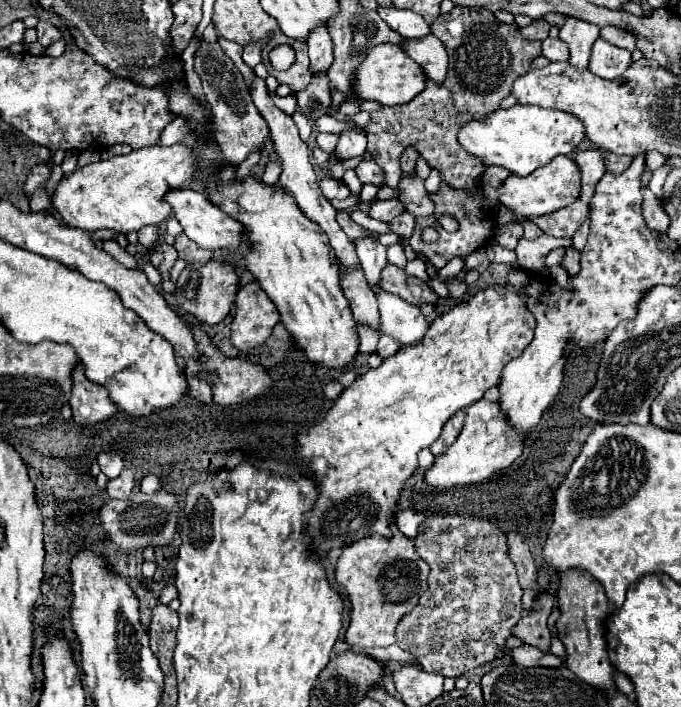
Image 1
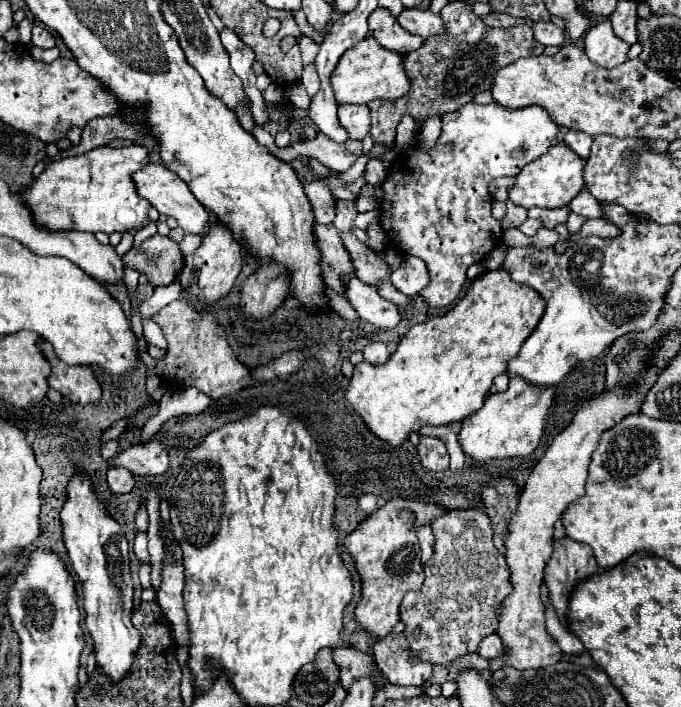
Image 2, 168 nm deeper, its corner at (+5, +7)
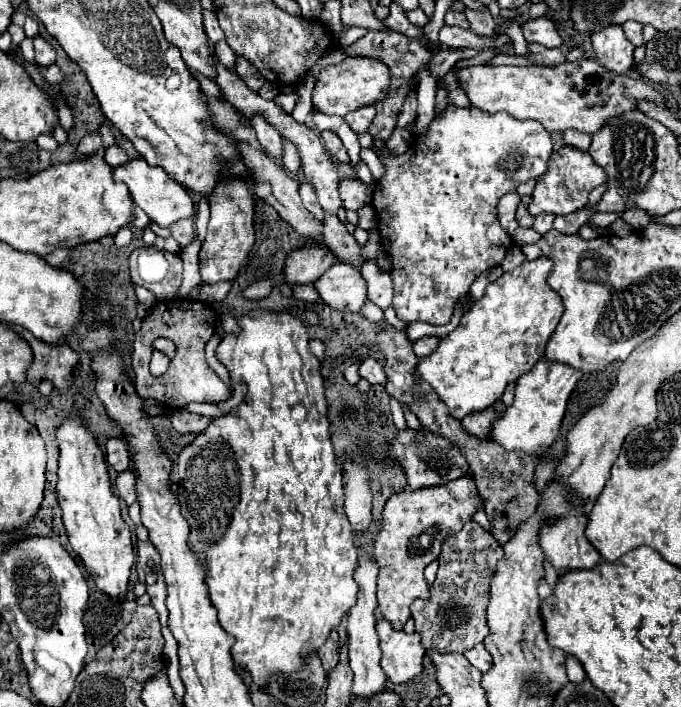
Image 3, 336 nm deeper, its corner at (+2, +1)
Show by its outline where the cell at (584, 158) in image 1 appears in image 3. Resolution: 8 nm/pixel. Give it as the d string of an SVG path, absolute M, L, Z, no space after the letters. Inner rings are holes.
M564 131L564 143L570 147L576 147L580 151L588 151L590 147L590 135L580 131Z

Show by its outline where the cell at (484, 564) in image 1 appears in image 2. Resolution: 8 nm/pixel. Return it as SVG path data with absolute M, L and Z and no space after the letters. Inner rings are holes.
M455 509L443 517L437 517L431 525L437 543L435 553L423 567L425 583L417 593L407 593L401 603L401 621L407 625L405 637L411 645L413 657L421 657L429 663L451 663L461 655L473 653L483 637L497 631L497 605L505 599L513 587L509 585L509 569L505 557L493 545L493 531L489 517L479 509Z

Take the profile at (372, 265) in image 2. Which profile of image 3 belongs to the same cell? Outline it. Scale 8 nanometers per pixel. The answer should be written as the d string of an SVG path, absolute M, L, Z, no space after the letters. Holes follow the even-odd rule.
M336 215L324 217L324 243L330 251L336 251L336 257L348 265L360 267L364 263L362 257L362 245L346 231L346 227L340 223Z

